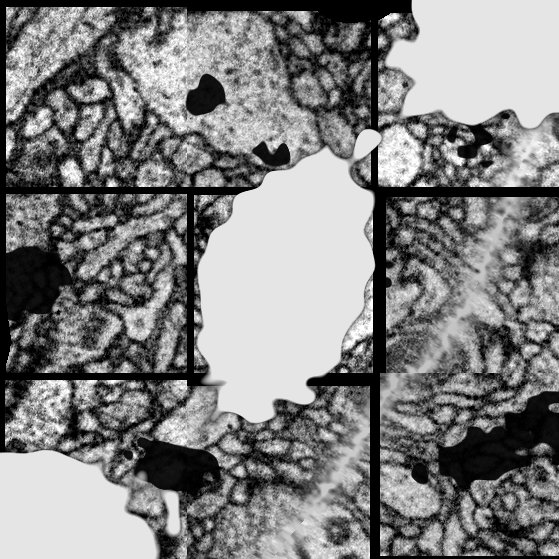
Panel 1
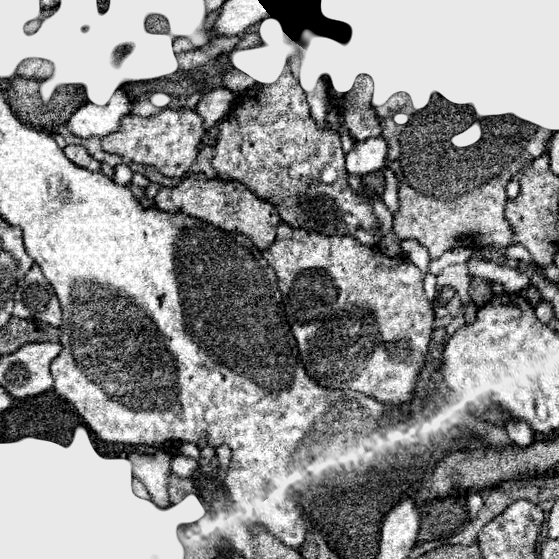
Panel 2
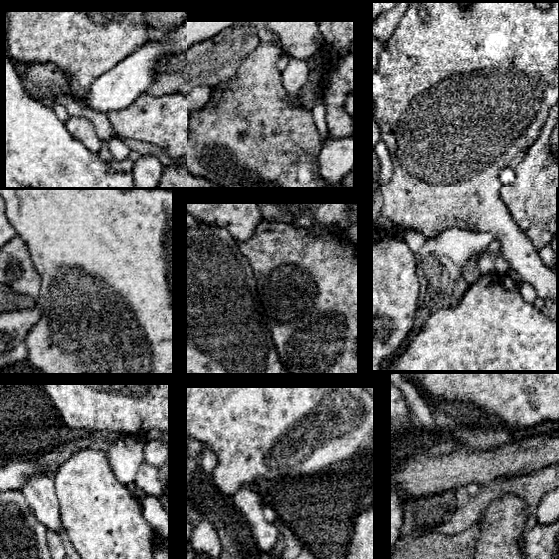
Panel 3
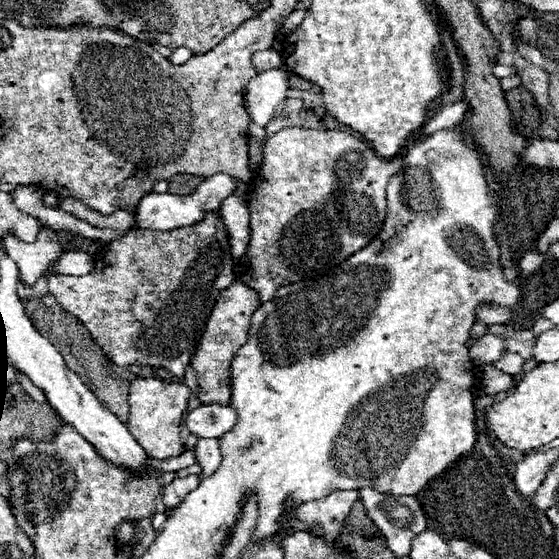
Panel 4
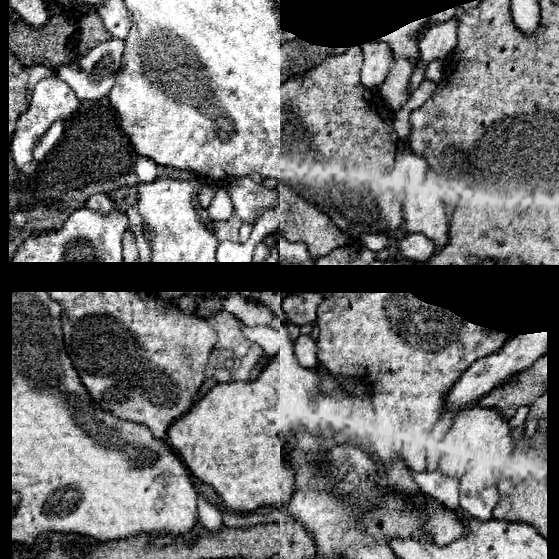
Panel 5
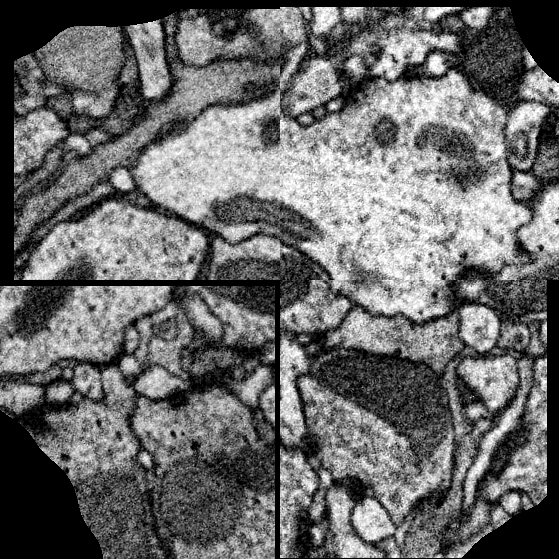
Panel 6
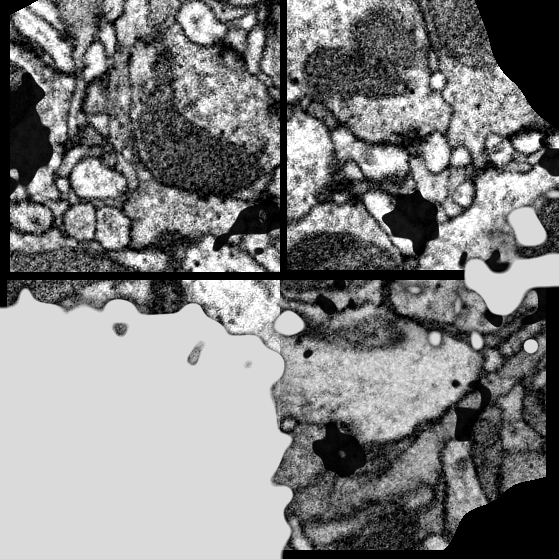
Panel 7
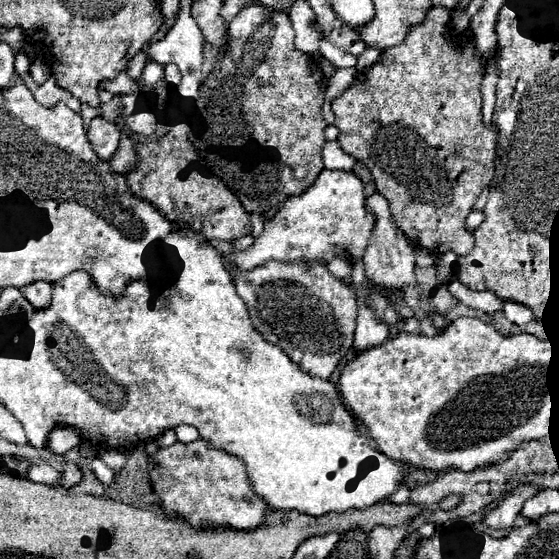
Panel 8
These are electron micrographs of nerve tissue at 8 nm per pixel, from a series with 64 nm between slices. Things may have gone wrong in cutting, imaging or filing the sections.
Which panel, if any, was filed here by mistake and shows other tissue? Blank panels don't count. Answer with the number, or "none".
1

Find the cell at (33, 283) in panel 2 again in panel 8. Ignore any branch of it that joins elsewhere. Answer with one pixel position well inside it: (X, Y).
(40, 294)

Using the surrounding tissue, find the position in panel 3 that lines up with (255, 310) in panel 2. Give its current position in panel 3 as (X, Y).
(231, 302)

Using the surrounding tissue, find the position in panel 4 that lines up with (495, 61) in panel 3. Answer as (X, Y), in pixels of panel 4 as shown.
(65, 81)

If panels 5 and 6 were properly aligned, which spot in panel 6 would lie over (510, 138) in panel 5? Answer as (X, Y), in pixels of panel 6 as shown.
(224, 515)

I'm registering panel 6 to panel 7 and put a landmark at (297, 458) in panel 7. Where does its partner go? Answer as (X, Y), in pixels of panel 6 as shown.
(301, 89)

